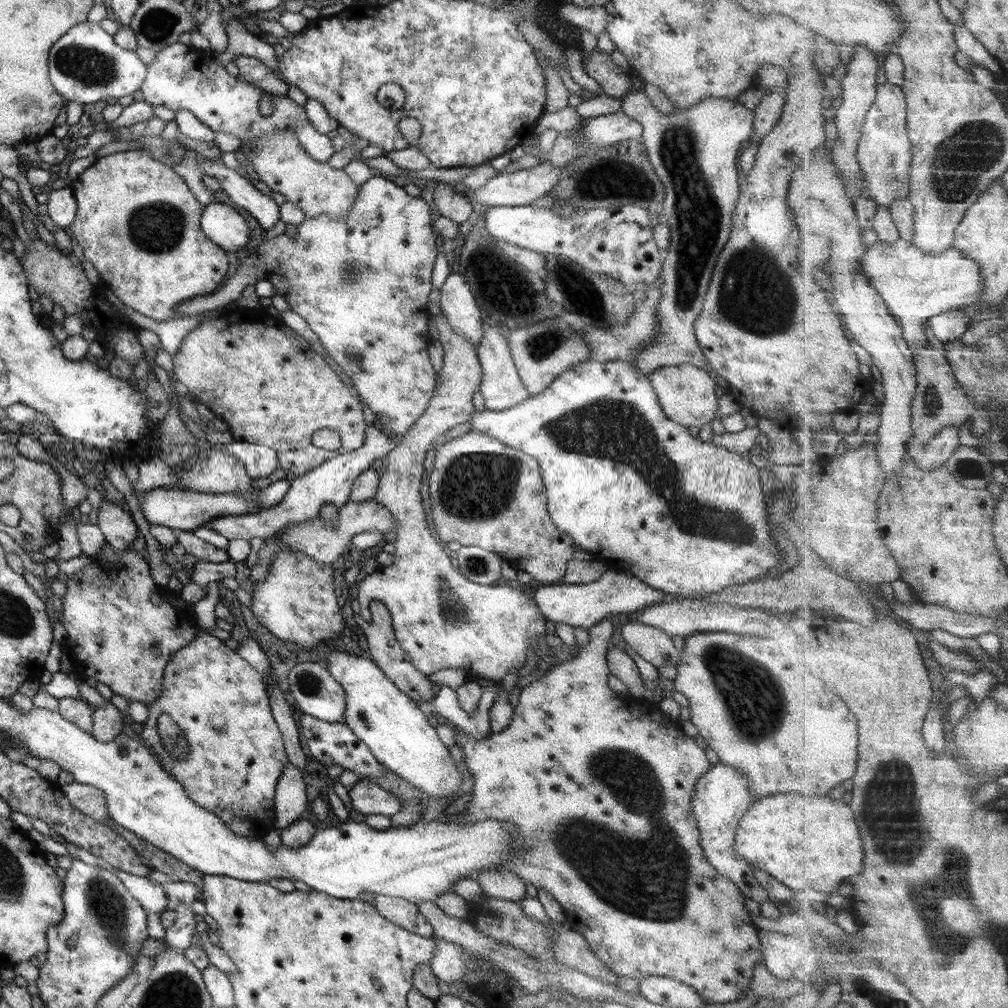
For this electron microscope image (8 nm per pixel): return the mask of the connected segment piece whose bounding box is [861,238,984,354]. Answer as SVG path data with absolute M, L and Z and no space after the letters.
M900 238L891 244L879 240L867 249L861 263L868 280L886 300L890 311L903 327L903 338L913 354L919 354L929 346L925 337L925 322L932 316L977 303L984 292L980 264L953 246L939 256L931 256L905 239Z

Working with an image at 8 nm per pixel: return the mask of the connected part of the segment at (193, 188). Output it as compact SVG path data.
M187 151L184 157L176 165L173 165L171 169L177 176L182 178L189 192L199 204L207 206L213 203L213 193L201 181L204 174L199 170L198 158L194 151Z

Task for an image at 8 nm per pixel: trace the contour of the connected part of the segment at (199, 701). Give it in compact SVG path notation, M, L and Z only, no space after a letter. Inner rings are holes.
M198 632L191 642L188 642L186 645L179 648L179 650L177 650L171 657L171 660L167 661L167 664L164 666L162 677L160 678L159 694L155 697L155 700L146 704L146 708L148 710L148 716L146 720L141 723L141 731L137 734L137 736L139 736L140 744L143 747L146 746L154 758L157 758L157 762L159 762L161 768L183 787L185 794L191 799L191 802L208 810L211 812L211 815L215 815L219 821L223 822L225 829L229 830L229 833L233 833L233 835L237 837L262 839L268 832L275 830L274 788L276 787L278 778L283 772L283 769L288 765L288 760L284 751L281 733L279 732L270 711L266 687L261 680L260 674L255 672L255 669L252 666L249 666L236 651L229 649L229 647L221 643L221 640L218 638L211 636L206 632ZM162 714L166 714L173 719L173 722L180 728L181 735L183 735L184 739L188 742L188 752L186 752L184 756L180 756L180 758L173 758L159 744L156 718Z

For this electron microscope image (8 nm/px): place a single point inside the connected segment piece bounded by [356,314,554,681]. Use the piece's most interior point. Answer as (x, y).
(440, 619)

